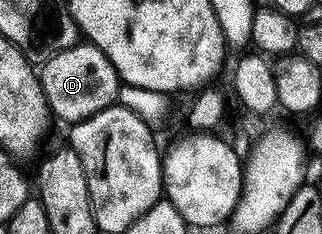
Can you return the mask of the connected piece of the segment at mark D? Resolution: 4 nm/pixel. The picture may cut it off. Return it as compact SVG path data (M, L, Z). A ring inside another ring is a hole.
M77 43L74 47L58 51L58 55L39 66L38 76L51 116L61 117L67 123L85 121L117 104L122 86L110 59L106 59L101 49L91 43Z

